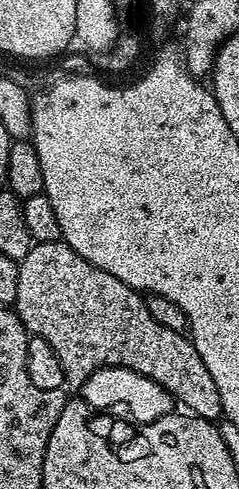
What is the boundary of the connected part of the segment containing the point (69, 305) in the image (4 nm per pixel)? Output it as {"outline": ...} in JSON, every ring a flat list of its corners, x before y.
{"outline":[[64,241,34,242,31,253,19,260,17,268,19,293,16,313,30,336,37,338,38,335,53,350,67,386,80,389,96,370,126,367,157,382,174,401,185,406,182,408,186,412,210,421,222,418,219,389,215,389,215,380,211,378,207,365,203,365,203,357,199,357,192,338,175,329,163,329,163,325,151,317,149,304,142,292,123,285,123,281,119,281,119,277,111,277,111,273,103,273,103,269,91,265,91,261,83,261,83,257,79,257,79,253,75,253,75,249,68,247]]}

